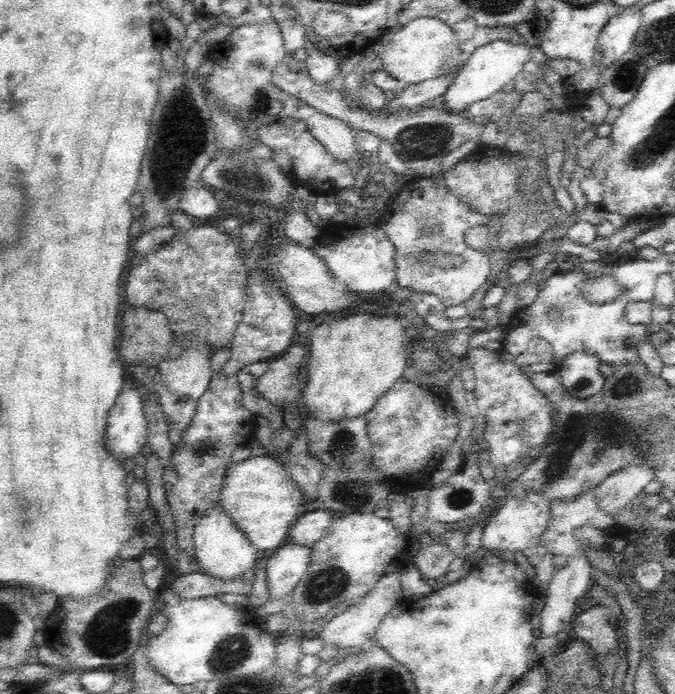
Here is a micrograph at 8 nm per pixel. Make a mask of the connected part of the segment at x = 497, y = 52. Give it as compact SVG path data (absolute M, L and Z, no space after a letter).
M506 39L493 40L490 44L478 46L458 69L452 84L442 94L445 110L465 114L468 107L504 89L513 81L523 81L522 67L531 60L530 45L514 44Z

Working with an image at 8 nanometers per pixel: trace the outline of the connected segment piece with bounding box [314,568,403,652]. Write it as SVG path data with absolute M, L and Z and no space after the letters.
M398 568L381 576L374 588L361 600L350 603L344 612L332 615L314 635L322 639L326 645L338 646L353 652L358 646L362 647L366 642L370 642L381 620L400 604L399 599L402 596L401 573Z

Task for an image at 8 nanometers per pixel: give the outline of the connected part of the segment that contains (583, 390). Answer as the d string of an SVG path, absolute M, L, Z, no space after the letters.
M580 350L570 354L557 366L562 385L570 397L588 399L603 390L606 378L598 369L601 363L600 357Z

